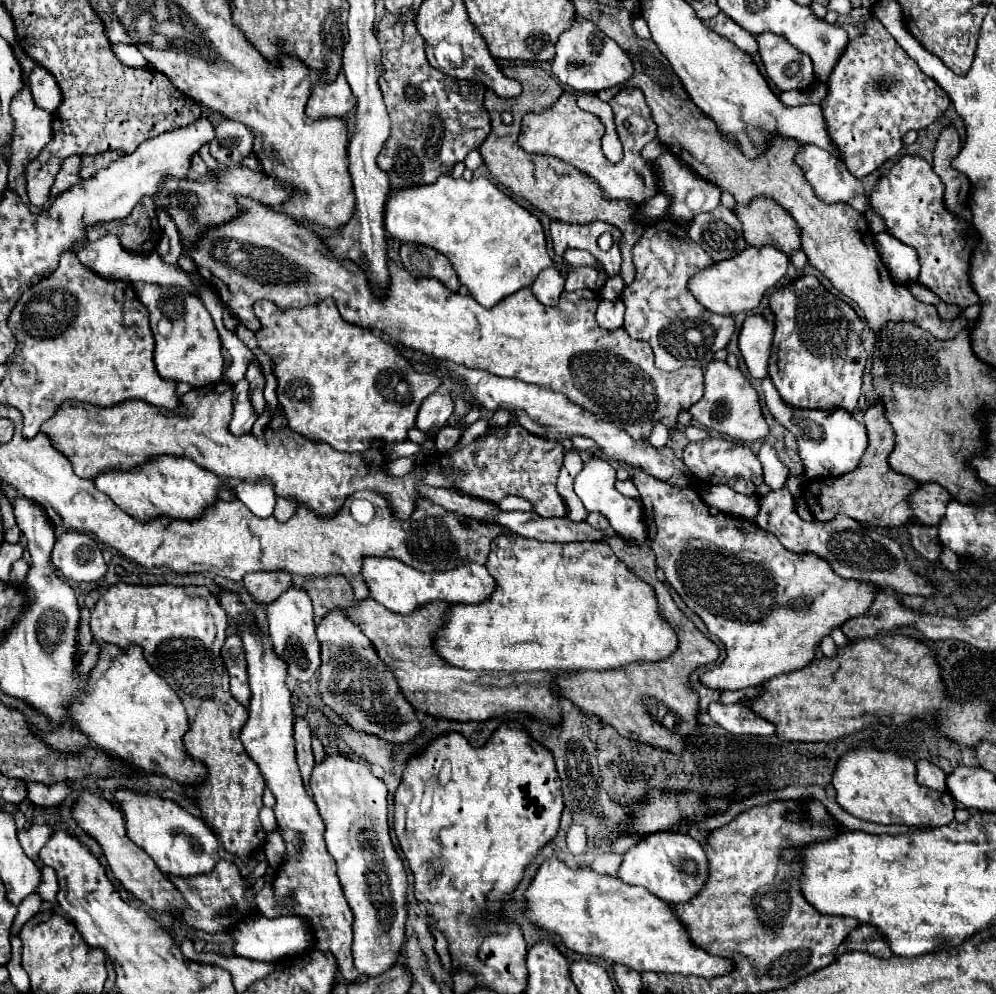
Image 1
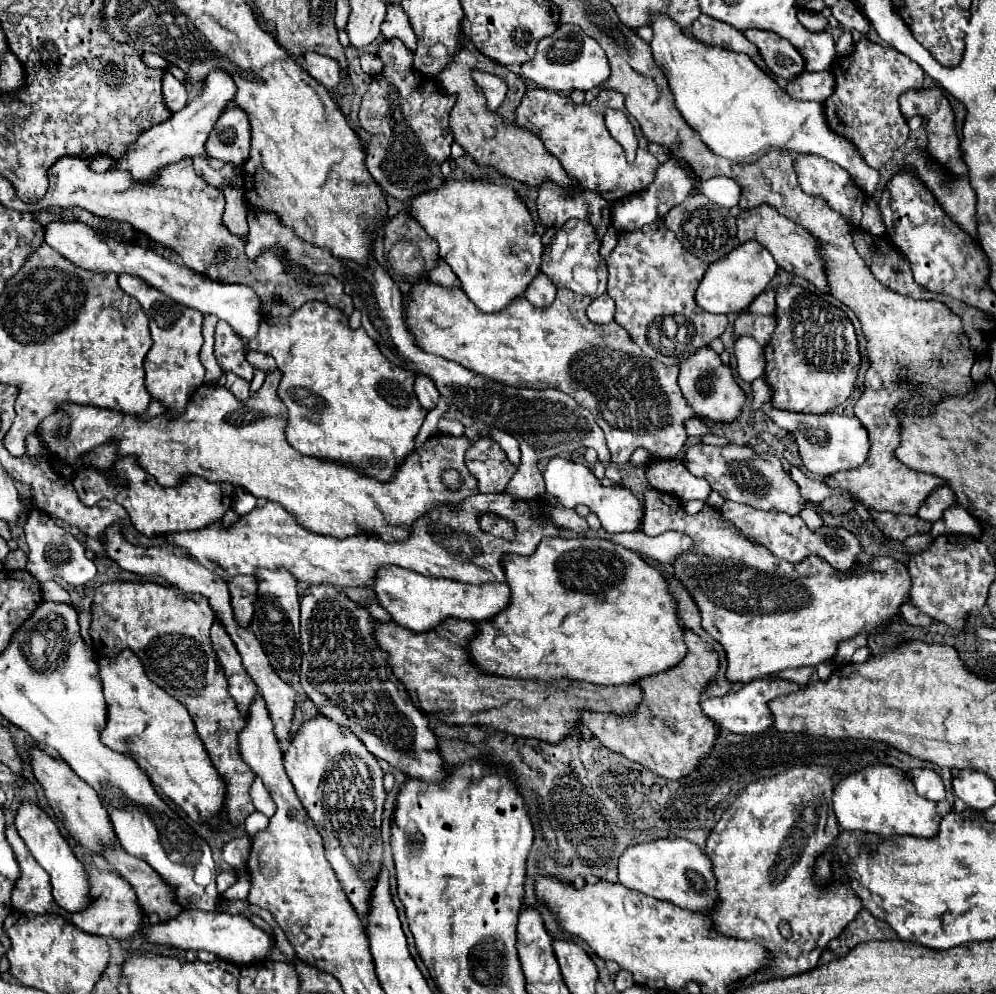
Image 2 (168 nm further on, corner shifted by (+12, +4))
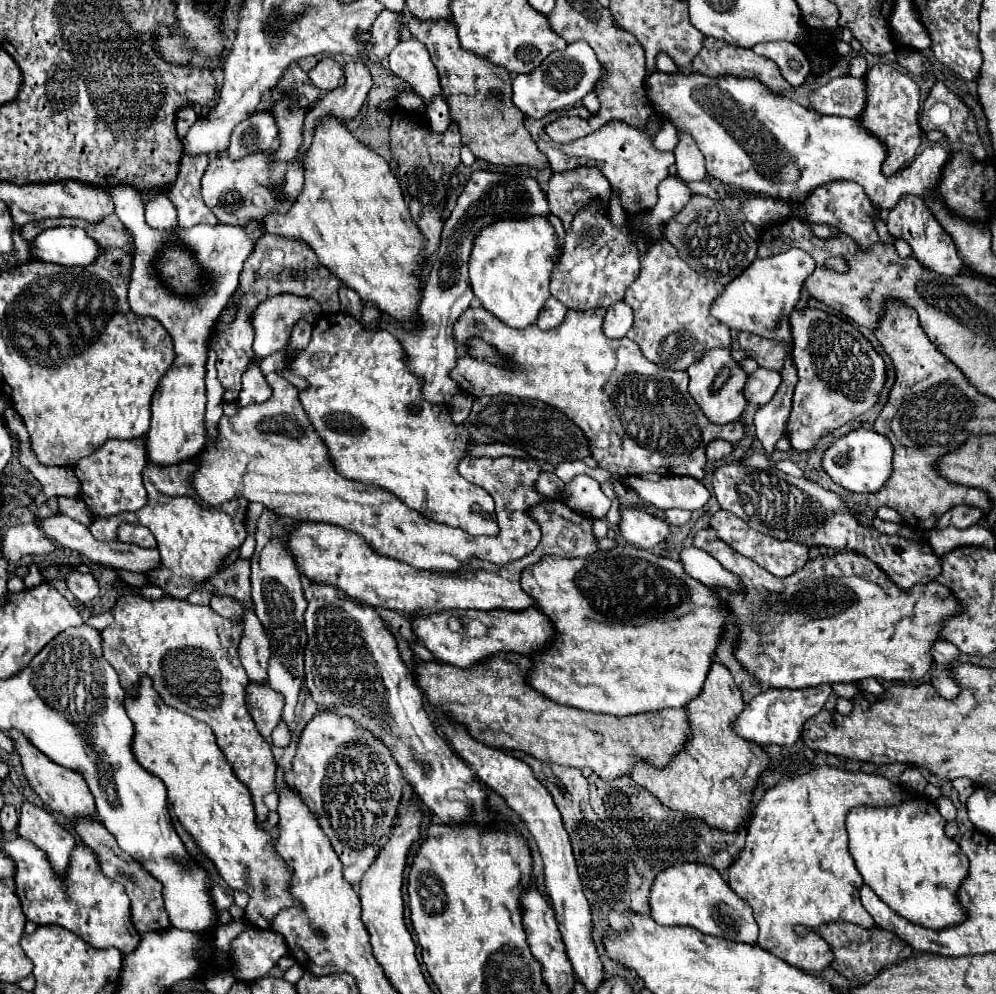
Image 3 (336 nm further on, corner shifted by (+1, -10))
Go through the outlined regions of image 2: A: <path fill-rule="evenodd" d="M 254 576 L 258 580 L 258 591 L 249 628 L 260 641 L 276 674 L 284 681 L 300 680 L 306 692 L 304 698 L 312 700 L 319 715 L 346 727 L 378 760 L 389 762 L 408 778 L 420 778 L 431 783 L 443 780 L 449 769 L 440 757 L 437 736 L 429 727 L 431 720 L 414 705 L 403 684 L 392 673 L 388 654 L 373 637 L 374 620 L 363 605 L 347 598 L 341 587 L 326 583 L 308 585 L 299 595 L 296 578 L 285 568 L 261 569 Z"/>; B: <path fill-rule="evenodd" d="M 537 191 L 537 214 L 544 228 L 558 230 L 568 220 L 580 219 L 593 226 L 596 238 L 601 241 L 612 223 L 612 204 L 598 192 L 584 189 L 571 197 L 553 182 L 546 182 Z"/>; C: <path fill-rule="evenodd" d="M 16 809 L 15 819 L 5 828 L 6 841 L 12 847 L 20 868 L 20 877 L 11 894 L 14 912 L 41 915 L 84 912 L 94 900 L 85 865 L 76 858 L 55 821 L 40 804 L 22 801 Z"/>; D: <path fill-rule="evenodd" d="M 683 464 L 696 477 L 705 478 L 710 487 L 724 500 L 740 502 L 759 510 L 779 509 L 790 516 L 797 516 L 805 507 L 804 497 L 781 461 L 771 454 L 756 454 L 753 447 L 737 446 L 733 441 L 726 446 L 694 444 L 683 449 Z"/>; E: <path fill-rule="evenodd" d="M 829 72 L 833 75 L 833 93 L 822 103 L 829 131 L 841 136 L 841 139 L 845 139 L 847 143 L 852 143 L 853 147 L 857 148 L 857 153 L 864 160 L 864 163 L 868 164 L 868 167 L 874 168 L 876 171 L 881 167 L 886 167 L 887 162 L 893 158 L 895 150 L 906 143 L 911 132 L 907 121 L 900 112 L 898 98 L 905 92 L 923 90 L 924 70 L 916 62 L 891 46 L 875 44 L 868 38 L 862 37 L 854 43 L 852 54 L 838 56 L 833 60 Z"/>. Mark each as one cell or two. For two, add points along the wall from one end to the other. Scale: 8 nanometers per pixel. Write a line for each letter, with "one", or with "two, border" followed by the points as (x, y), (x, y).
A: two, border (301, 595), (299, 602), (299, 643), (302, 658), (297, 678)
B: one
C: two, border (11, 822), (35, 861), (49, 876), (50, 893), (62, 912)
D: one
E: one

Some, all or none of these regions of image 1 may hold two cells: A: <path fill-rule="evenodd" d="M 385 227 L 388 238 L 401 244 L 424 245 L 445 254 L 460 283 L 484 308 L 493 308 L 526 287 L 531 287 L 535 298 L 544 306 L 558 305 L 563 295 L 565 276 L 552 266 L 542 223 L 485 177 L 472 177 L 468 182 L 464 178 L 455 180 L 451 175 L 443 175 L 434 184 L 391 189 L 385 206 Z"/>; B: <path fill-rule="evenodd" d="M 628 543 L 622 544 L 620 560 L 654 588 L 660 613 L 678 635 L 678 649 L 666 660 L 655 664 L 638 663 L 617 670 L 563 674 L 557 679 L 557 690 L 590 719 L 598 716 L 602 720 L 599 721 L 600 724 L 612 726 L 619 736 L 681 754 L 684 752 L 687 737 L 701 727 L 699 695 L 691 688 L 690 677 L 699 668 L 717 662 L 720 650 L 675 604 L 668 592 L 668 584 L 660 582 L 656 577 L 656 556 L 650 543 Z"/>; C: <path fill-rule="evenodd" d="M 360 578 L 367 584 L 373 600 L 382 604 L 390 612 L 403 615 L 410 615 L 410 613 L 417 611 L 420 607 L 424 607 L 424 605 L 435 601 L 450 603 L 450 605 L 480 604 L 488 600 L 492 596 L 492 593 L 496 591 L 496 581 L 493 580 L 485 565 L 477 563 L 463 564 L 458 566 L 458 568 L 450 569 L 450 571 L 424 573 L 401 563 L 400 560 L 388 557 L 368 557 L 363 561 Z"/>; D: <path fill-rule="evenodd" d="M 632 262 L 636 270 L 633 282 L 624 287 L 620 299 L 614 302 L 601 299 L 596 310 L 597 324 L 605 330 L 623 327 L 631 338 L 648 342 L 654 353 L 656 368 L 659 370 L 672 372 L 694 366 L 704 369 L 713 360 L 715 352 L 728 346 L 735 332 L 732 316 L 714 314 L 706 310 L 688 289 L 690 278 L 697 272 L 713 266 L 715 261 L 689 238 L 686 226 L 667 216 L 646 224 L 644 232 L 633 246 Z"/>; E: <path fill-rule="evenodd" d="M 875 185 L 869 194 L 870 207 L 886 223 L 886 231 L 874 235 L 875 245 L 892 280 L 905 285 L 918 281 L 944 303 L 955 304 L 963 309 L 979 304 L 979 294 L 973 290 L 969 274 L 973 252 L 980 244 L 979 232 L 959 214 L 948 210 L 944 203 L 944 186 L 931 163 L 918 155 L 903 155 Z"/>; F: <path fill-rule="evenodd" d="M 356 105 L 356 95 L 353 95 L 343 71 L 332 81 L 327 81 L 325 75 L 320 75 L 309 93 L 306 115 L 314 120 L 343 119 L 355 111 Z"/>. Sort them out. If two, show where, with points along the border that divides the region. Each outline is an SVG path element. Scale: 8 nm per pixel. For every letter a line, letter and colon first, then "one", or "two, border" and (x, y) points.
A: two, border (551, 265), (547, 266), (533, 280), (531, 286)
B: one
C: one
D: two, border (620, 298), (624, 305), (623, 326)
E: two, border (886, 231), (903, 243), (910, 245), (917, 253), (920, 264), (918, 280)
F: one

